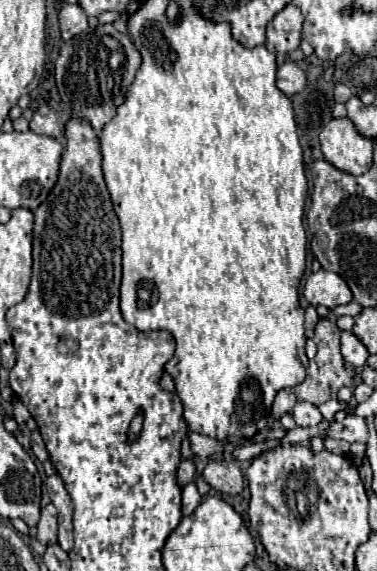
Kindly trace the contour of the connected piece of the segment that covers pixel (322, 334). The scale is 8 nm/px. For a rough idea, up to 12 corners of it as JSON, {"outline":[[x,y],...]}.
{"outline":[[327,318],[315,326],[317,356],[301,384],[277,392],[279,420],[297,402],[319,406],[353,386],[339,328]]}

